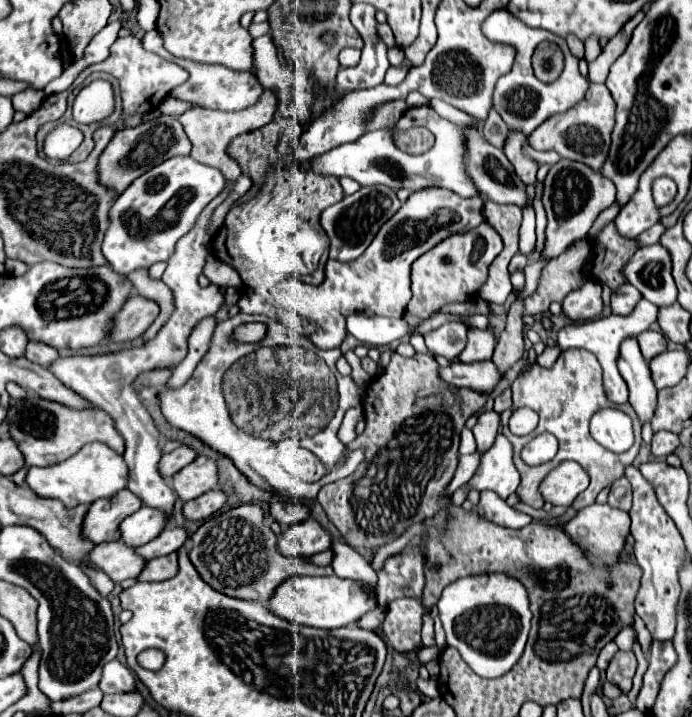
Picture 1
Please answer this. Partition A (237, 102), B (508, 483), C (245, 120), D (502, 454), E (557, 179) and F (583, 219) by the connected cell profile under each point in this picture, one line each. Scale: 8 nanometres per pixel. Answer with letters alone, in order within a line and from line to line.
A
B D
C
E F

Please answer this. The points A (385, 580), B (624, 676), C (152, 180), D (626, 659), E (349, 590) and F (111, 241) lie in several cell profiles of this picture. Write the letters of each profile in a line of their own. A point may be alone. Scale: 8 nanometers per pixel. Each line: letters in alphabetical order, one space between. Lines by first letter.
A
B D
C F
E

